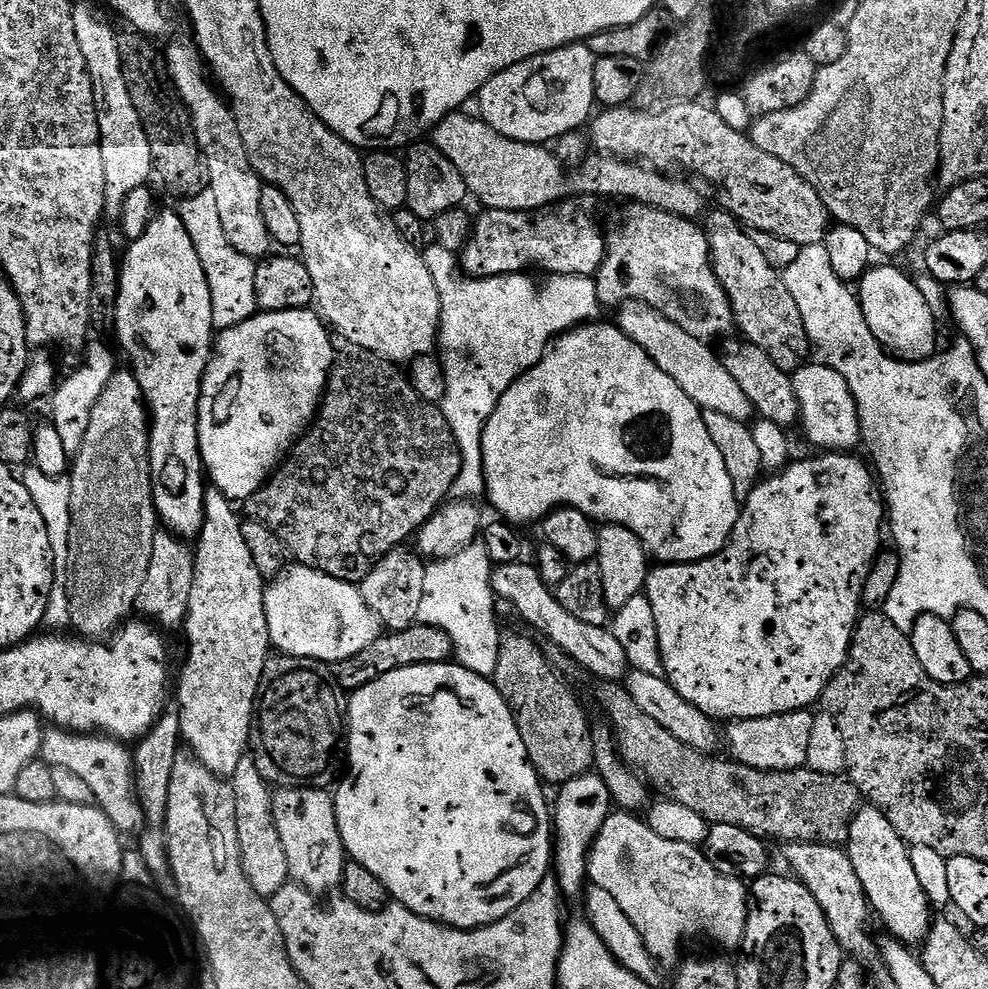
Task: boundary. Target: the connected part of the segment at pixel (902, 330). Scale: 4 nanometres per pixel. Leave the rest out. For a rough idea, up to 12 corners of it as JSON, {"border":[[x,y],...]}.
{"border":[[903,268],[860,280],[866,326],[891,355],[927,360],[938,319]]}

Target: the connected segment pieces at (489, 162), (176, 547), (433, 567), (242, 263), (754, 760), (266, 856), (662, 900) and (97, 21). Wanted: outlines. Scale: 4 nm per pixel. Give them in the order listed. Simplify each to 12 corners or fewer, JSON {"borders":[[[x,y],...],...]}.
{"borders":[[[466,112],[430,138],[485,209],[531,213],[621,196],[689,218],[703,198],[636,162],[551,147]],[[156,531],[135,611],[161,629],[188,616],[194,552]],[[473,542],[426,567],[418,621],[455,663],[495,677],[493,562]],[[214,190],[178,211],[206,270],[213,329],[257,315],[257,261],[230,246]],[[811,711],[727,725],[731,759],[763,772],[808,763]],[[250,754],[230,783],[242,864],[271,898],[290,880],[273,789]],[[616,810],[588,880],[661,969],[744,940],[749,885]],[[73,3],[94,86],[107,219],[153,175],[118,32]]]}

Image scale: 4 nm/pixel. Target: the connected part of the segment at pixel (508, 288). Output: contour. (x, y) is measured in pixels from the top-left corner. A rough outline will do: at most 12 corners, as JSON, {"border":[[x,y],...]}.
{"border":[[495,276],[440,301],[457,501],[482,434],[556,337],[601,319],[593,277]]}

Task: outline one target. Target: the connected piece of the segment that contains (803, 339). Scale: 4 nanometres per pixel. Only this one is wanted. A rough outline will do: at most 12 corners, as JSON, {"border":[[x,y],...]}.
{"border":[[729,212],[710,213],[712,269],[747,343],[791,374],[802,310]]}

